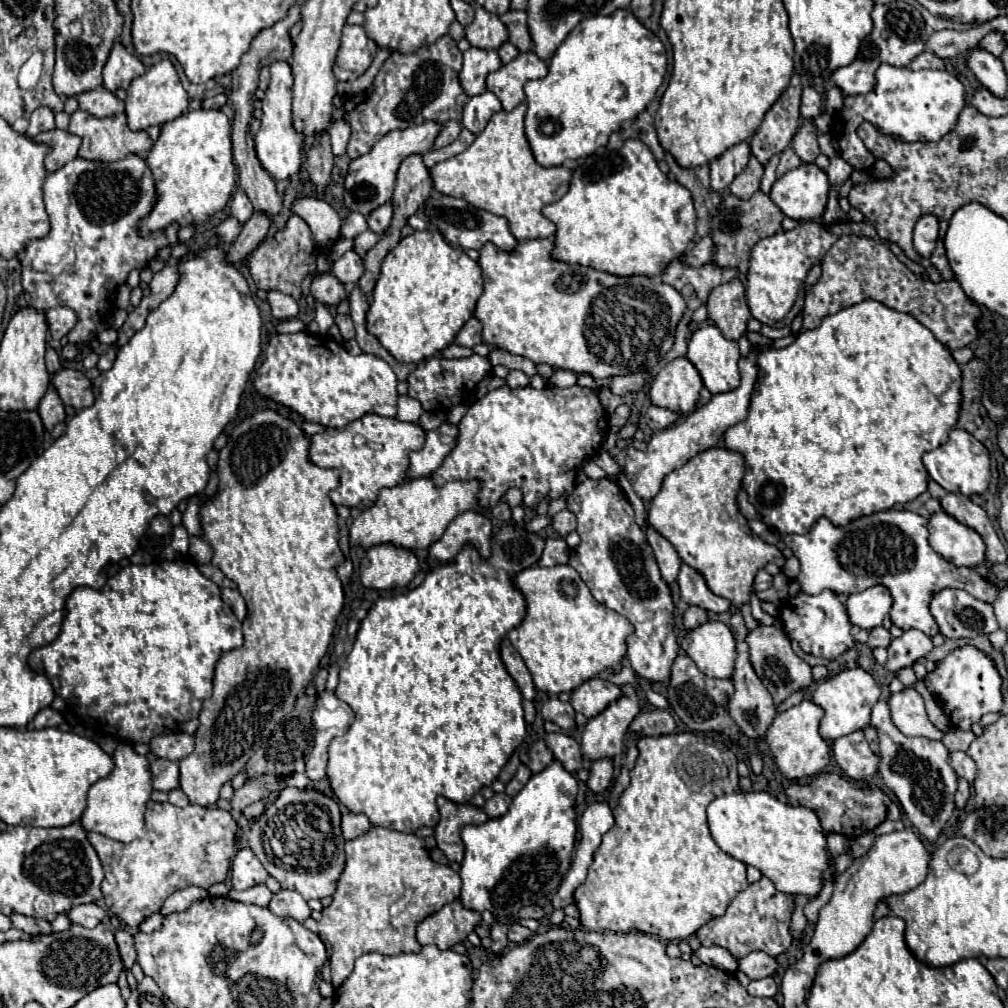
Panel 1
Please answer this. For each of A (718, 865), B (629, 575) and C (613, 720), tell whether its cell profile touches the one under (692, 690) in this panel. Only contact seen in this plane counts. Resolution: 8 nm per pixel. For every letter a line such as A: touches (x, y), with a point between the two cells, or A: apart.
A: touches (700, 733)
B: touches (671, 665)
C: apart

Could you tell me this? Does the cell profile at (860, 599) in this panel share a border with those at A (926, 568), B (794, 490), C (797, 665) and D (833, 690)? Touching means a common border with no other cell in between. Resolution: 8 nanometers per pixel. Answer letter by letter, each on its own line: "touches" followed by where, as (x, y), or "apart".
A: touches (872, 586)
B: apart
C: apart
D: apart

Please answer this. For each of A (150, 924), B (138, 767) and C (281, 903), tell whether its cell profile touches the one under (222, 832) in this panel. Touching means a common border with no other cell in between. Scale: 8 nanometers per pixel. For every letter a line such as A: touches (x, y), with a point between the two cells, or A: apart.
A: touches (148, 918)
B: touches (120, 840)
C: apart

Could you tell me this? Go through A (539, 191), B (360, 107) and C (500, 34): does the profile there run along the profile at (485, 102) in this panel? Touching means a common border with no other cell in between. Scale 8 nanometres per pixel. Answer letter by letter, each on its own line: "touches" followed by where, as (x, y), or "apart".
A: touches (489, 120)
B: touches (463, 109)
C: apart

